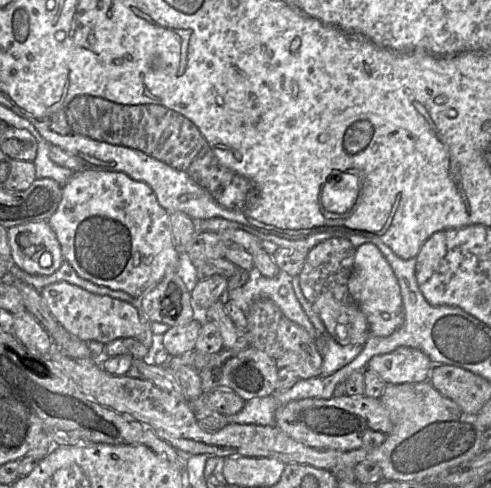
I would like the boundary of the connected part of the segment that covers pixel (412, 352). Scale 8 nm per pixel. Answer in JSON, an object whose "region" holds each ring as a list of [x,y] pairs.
{"region":[[[403,346],[372,357],[366,369],[375,372],[386,384],[403,384],[427,381],[433,365],[421,350]]]}

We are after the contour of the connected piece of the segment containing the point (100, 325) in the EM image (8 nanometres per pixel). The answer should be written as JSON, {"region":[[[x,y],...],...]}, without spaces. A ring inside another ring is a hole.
{"region":[[[60,281],[45,286],[41,295],[54,318],[70,334],[82,341],[104,344],[118,338],[141,338],[144,332],[136,307],[126,301],[92,294],[76,285]]]}

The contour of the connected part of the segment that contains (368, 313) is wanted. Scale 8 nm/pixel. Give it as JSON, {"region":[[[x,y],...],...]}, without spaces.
{"region":[[[365,243],[357,248],[353,272],[348,281],[348,290],[364,313],[371,336],[389,336],[403,324],[405,309],[398,280],[376,245]]]}

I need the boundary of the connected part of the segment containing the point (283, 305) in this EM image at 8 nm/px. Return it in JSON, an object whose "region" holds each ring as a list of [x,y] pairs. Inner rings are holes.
{"region":[[[256,270],[252,271],[249,280],[243,286],[227,291],[225,298],[234,301],[246,317],[255,300],[269,298],[288,319],[302,326],[315,339],[318,335],[295,295],[293,277],[284,271],[280,270],[272,278],[265,277]]]}

